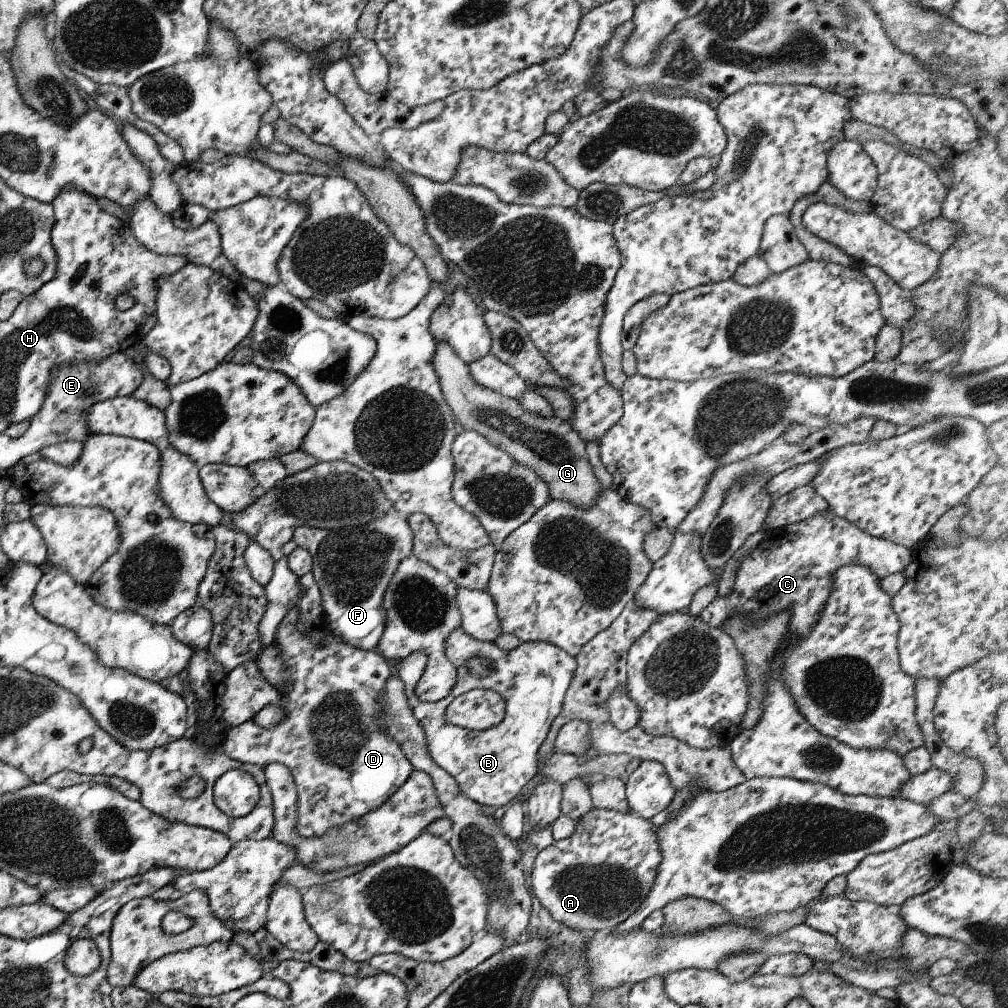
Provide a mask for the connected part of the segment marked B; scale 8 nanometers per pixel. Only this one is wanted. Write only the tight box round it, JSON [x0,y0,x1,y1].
[397,627,576,813]

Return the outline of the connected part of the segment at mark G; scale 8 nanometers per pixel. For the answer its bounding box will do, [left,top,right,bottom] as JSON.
[431,340,611,508]

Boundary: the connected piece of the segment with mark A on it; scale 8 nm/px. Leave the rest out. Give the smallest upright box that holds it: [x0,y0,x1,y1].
[529,808,661,933]

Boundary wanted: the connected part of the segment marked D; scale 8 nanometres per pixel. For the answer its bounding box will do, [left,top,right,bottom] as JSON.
[221,606,413,837]

